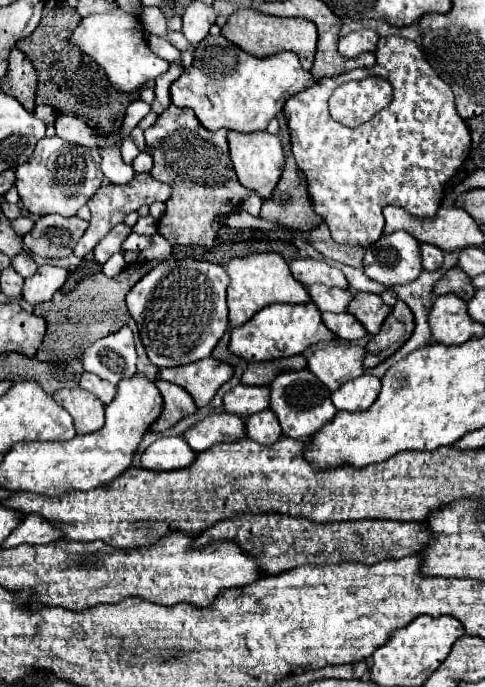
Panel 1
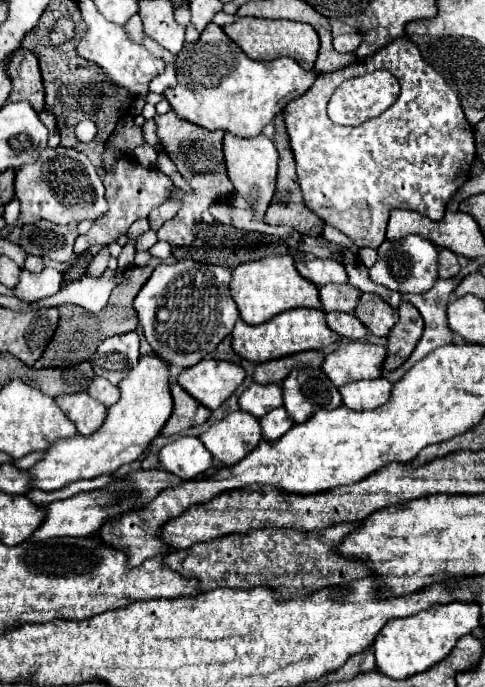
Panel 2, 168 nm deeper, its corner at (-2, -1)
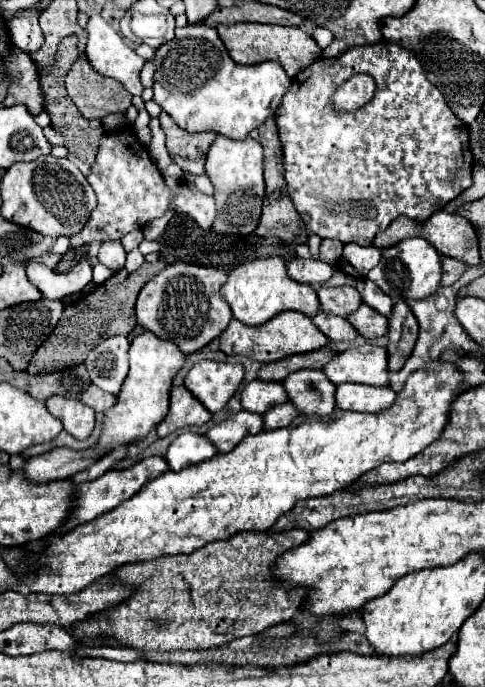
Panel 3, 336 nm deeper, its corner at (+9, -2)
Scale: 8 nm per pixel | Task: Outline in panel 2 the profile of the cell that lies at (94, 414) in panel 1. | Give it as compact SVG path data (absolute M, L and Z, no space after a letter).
M88 392L58 396L56 404L76 424L78 434L82 434L82 436L94 434L106 418L106 406L98 400L94 400Z

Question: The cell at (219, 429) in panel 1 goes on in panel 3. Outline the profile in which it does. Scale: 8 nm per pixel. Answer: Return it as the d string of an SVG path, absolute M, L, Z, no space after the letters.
M239 411L229 415L225 421L213 425L207 431L207 439L217 449L217 453L229 453L243 437L263 431L263 417L249 411Z

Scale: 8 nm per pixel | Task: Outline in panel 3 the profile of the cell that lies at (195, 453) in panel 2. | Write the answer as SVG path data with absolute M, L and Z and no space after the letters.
M183 433L169 445L165 461L171 471L181 471L183 467L211 459L213 455L217 455L217 449L207 441L205 435Z

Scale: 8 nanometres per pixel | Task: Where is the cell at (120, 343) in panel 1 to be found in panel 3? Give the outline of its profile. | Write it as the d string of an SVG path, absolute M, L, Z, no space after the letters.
M125 335L107 337L95 345L85 359L91 383L107 393L117 395L129 371L127 349L129 341Z

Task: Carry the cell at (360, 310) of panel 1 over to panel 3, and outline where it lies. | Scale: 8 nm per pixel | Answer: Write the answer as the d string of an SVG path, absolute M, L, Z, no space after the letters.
M365 303L355 313L351 313L347 319L357 329L357 333L363 335L365 339L383 337L387 333L387 317L377 313L375 309L371 309Z

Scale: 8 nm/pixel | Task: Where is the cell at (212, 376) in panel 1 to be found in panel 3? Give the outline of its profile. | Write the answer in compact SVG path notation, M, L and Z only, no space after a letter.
M199 361L185 375L185 389L189 389L207 411L215 413L225 407L231 395L243 381L243 365Z

